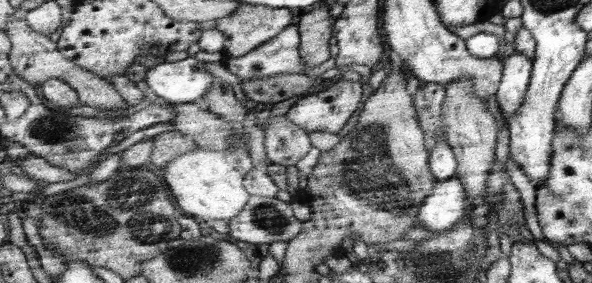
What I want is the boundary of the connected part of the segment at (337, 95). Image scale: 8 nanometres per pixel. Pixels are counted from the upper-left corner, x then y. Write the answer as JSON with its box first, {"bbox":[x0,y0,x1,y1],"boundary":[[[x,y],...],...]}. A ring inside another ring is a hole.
{"bbox":[285,78,364,134],"boundary":[[[341,78],[330,87],[296,101],[285,115],[289,121],[308,133],[330,132],[331,134],[338,134],[346,126],[350,116],[356,112],[356,108],[360,106],[362,92],[364,92],[364,88],[362,88],[360,81],[354,82]]]}

